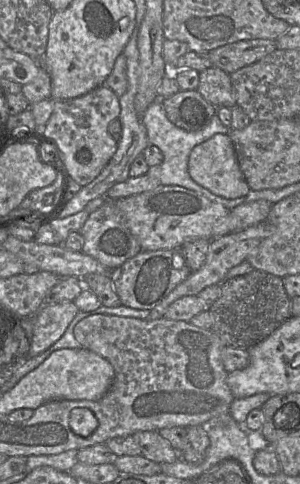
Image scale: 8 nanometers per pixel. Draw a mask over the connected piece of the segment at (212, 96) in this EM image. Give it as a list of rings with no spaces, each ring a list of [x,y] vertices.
[[[215,66],[199,73],[197,91],[215,107],[232,108],[236,105],[236,92],[230,74]]]

